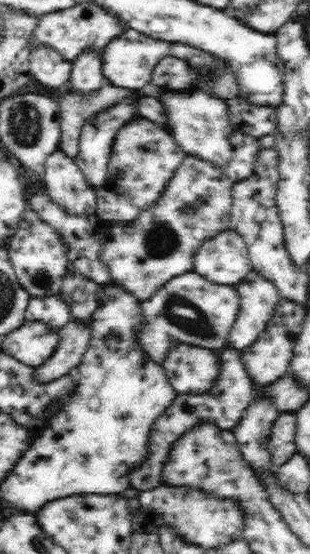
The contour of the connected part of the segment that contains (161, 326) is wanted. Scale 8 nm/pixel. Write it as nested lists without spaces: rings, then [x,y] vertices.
[[[182,273],[161,285],[150,298],[138,301],[140,317],[132,329],[132,344],[148,361],[163,367],[168,354],[178,344],[220,349],[227,345],[228,333],[240,311],[240,298],[232,285],[220,285],[194,273]]]

